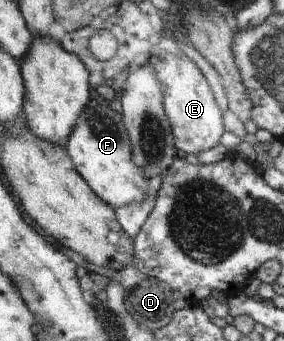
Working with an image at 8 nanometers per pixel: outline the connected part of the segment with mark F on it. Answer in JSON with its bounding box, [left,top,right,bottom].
[65,100,151,208]

